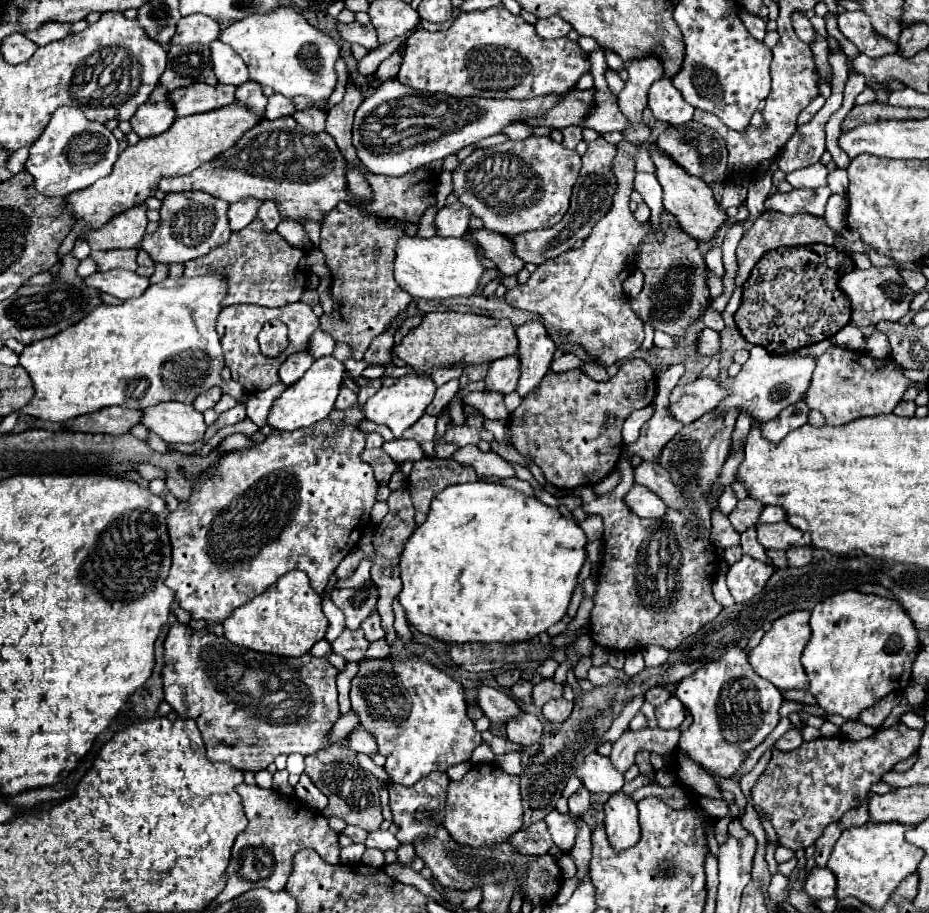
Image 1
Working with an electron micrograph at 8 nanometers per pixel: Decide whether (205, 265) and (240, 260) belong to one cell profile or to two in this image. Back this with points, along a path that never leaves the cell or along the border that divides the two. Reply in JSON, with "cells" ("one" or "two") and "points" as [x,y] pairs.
{"cells":"one","points":[[224,271]]}

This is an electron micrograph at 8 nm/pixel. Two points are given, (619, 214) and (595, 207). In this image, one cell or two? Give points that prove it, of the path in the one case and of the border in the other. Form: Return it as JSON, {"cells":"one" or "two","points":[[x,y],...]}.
{"cells":"two","points":[[584,241],[592,233],[594,226],[603,217],[607,216],[612,207],[616,191],[616,179],[611,169],[611,163],[615,156]]}

